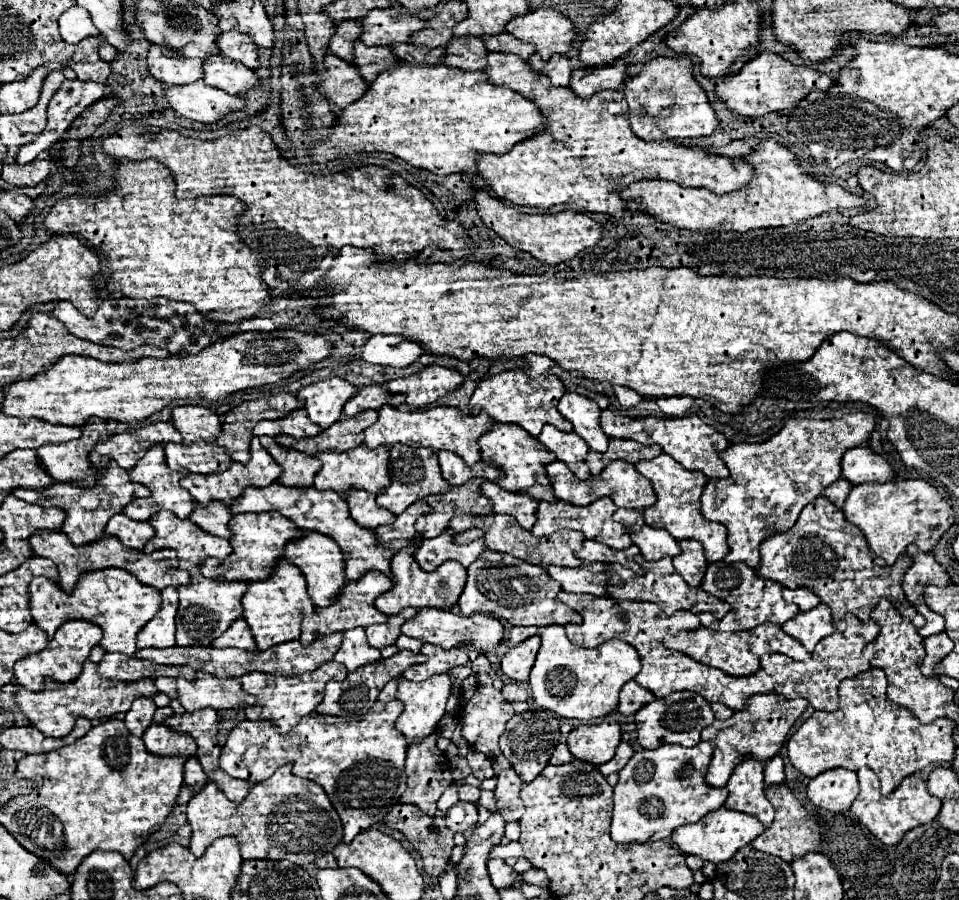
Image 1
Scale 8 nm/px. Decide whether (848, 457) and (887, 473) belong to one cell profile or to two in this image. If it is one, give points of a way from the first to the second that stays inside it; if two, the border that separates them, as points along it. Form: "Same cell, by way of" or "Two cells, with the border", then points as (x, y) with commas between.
Same cell, by way of (859, 459)

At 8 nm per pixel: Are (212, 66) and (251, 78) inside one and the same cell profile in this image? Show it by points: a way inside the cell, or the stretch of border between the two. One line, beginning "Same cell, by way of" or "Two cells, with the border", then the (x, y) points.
Same cell, by way of (229, 71)

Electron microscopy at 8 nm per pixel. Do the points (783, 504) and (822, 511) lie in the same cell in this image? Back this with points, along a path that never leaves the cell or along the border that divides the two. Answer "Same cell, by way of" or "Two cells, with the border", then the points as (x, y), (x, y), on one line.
Two cells, with the border (766, 540), (777, 532), (784, 532), (792, 528), (795, 522), (797, 522), (801, 510), (809, 502), (815, 501), (821, 496)

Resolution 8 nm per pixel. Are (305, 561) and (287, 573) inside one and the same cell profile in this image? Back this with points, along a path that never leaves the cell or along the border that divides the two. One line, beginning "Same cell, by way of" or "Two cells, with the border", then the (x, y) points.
Two cells, with the border (283, 557), (301, 570), (306, 580), (308, 595), (316, 607)

